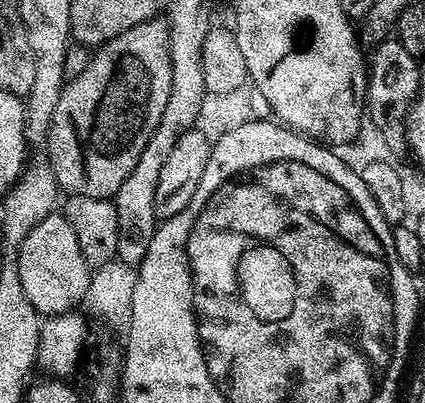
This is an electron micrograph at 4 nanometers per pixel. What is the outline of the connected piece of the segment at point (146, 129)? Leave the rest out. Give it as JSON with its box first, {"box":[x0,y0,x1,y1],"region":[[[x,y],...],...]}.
{"box":[46,17,172,199],"region":[[[165,17],[149,18],[147,22],[136,24],[128,28],[128,32],[120,32],[120,36],[97,47],[90,55],[88,68],[62,87],[60,100],[56,100],[56,112],[52,112],[46,153],[50,155],[50,167],[59,187],[67,195],[113,199],[120,184],[124,184],[132,168],[136,168],[136,160],[140,160],[144,144],[148,144],[152,132],[156,132],[156,124],[160,124],[160,116],[164,116],[164,104],[168,104],[171,88],[172,66]]]}

